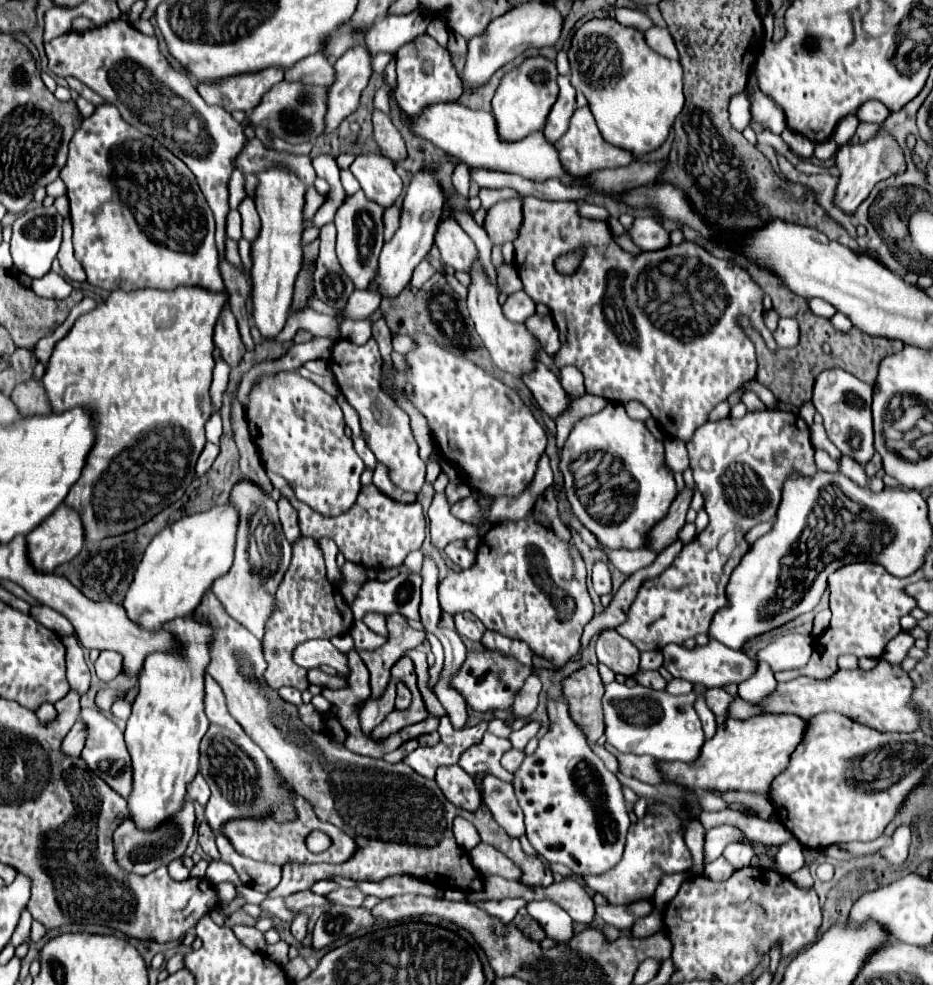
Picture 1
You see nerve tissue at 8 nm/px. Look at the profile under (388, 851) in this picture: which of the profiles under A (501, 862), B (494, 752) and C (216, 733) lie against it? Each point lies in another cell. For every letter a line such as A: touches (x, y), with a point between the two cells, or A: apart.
A: touches (506, 855)
B: touches (480, 771)
C: touches (247, 733)

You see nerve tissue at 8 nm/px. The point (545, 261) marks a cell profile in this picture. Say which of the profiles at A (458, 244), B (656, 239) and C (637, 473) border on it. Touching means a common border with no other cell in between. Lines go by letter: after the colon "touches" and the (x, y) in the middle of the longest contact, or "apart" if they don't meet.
A: apart
B: touches (657, 250)
C: touches (616, 402)

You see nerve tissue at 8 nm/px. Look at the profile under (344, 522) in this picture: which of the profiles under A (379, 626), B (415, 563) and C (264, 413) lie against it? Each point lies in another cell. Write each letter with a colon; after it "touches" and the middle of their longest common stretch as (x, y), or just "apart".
A: apart
B: touches (407, 555)
C: touches (307, 504)

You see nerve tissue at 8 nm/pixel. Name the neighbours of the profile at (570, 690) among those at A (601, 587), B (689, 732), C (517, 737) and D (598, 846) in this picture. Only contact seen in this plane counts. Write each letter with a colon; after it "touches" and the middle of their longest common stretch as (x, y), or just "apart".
A: apart
B: touches (603, 711)
C: apart
D: touches (575, 721)

